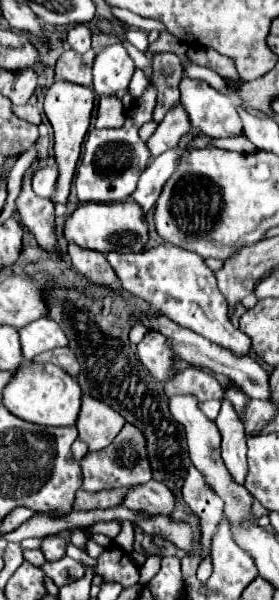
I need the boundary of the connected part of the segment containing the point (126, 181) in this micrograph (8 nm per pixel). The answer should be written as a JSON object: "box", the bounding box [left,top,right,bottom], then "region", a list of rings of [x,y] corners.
{"box":[75,82,157,202],"region":[[[149,82],[149,88],[145,88],[145,92],[141,94],[141,100],[133,100],[133,104],[127,108],[125,112],[127,118],[123,128],[117,128],[117,130],[93,128],[87,134],[85,150],[83,150],[81,164],[77,168],[77,178],[75,178],[77,198],[81,202],[121,202],[135,192],[137,180],[149,164],[149,150],[137,132],[145,122],[151,120],[155,98],[157,98],[157,88],[153,88],[153,84]]]}

